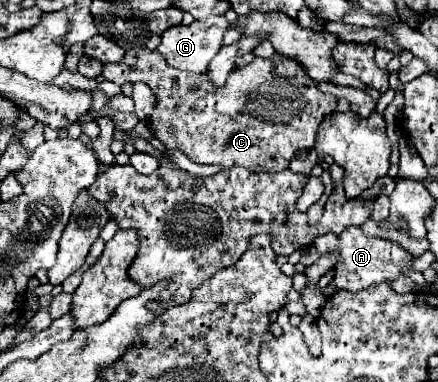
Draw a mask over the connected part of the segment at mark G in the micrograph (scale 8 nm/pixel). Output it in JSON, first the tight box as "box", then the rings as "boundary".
{"box":[157,16,229,74],"boundary":[[[211,16],[207,20],[195,20],[189,26],[185,26],[185,24],[171,26],[163,32],[157,52],[161,52],[165,56],[165,60],[171,68],[197,72],[197,74],[207,72],[209,62],[219,52],[219,48],[223,46],[223,34],[227,28],[229,28],[229,22],[225,16]]]}

